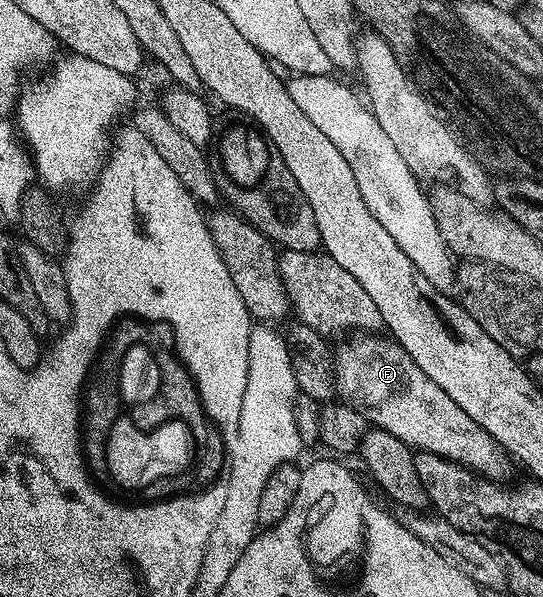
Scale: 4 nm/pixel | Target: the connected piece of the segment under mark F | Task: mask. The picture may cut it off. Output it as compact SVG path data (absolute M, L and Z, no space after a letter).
M354 335L346 340L350 339L333 350L336 393L345 404L364 415L373 428L388 431L415 451L440 455L490 481L507 480L516 465L504 446L454 402L444 387L432 383L404 347L386 335Z

